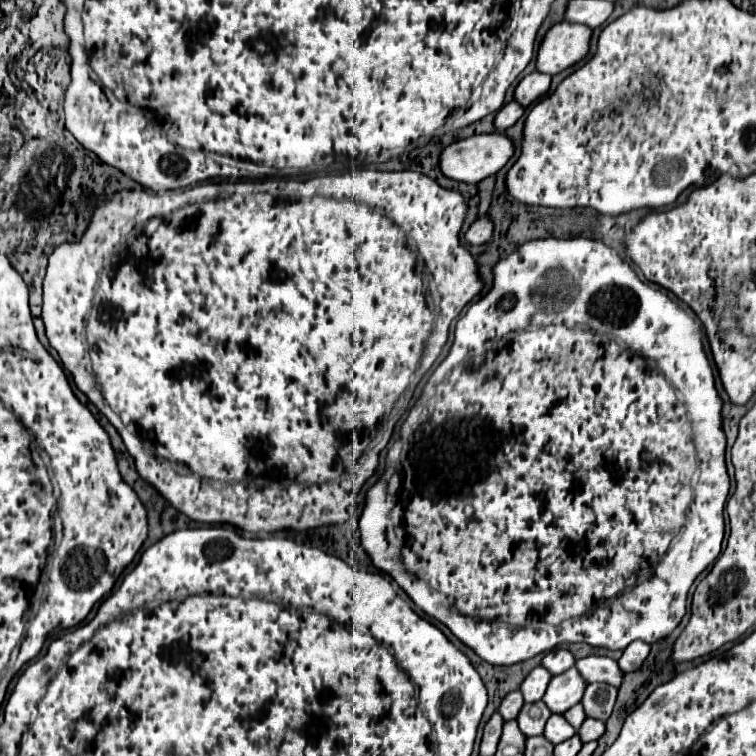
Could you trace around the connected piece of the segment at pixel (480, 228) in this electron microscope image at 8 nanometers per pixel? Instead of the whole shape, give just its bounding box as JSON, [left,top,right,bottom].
[465,216,493,244]

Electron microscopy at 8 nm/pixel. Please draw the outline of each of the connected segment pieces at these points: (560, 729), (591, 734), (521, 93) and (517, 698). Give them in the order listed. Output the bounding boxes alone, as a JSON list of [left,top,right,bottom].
[[543,714,575,744],[577,718,605,742],[513,72,551,106],[497,690,523,720]]

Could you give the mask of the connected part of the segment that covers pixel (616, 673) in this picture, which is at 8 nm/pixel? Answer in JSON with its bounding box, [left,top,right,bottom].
[575,656,621,688]

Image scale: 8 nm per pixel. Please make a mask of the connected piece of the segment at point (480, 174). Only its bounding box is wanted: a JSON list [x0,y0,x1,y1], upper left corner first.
[439,132,513,184]

